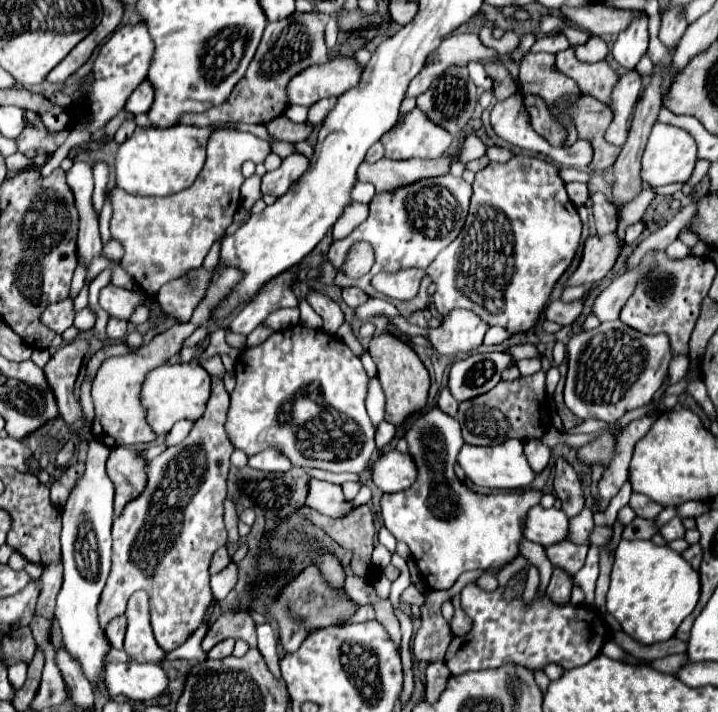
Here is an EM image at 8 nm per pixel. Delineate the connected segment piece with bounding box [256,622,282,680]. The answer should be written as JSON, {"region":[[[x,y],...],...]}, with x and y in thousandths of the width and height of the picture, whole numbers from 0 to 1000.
{"region":[[[357,876],[357,890],[359,890],[359,913],[362,919],[368,921],[373,938],[382,944],[382,949],[390,955],[393,947],[390,947],[390,938],[387,938],[387,919],[384,919],[384,885],[379,876]]]}

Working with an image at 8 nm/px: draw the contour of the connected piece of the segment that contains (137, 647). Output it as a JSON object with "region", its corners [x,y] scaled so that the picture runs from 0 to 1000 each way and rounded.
{"region":[[[189,831],[178,843],[178,854],[173,860],[178,871],[173,913],[189,930],[223,930],[231,919],[220,902],[214,899],[212,879],[209,879],[209,857],[206,857],[206,834]]]}

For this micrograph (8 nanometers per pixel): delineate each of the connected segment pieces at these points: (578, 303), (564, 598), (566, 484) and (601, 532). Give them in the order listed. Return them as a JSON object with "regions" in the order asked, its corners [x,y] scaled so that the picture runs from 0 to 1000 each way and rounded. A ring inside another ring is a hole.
{"regions":[[[[780,419],[772,421],[763,435],[760,435],[760,449],[769,449],[769,452],[777,452],[783,458],[794,458],[808,441],[811,441],[811,433],[813,433],[813,419],[805,419],[799,424],[783,424]]],[[[772,798],[769,815],[763,820],[760,834],[772,848],[791,848],[794,846],[794,829],[797,829],[797,809],[780,798]]],[[[783,643],[774,646],[772,688],[774,688],[774,697],[783,702],[783,716],[788,719],[791,728],[805,725],[811,719],[811,713],[813,713],[813,697],[811,697],[805,666]]],[[[827,739],[827,744],[819,753],[819,761],[822,761],[822,767],[836,767],[850,756],[850,750],[852,750],[852,744],[847,744],[844,739]]]]}

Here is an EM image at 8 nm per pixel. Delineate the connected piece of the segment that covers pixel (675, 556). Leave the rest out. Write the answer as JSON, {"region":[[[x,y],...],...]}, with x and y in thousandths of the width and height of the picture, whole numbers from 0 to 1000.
{"region":[[[864,758],[858,770],[858,787],[850,806],[847,829],[847,860],[864,874],[866,885],[883,899],[905,907],[911,902],[933,899],[942,890],[942,882],[955,865],[967,857],[975,837],[975,809],[972,803],[939,772],[928,767],[914,767],[905,758]]]}

